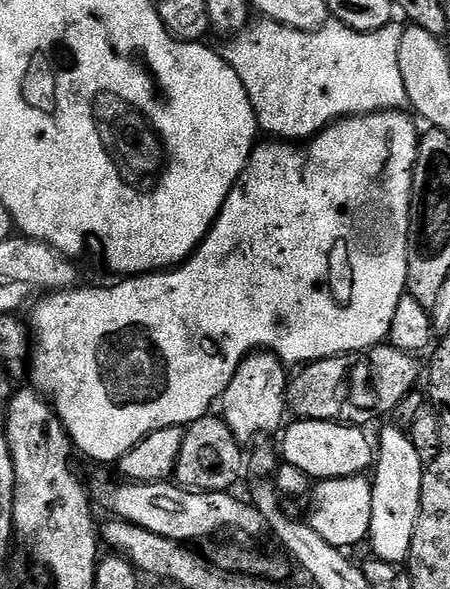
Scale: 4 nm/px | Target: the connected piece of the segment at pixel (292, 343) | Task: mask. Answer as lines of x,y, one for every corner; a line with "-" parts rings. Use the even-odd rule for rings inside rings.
380,112
378,114
364,114
362,116
348,116
342,120
336,120
327,127
326,130
315,135
306,143
307,146
302,150
302,145
292,144
287,140
267,140
267,143
256,145
255,150
249,156
249,160
245,164
245,168
241,172
241,176
235,181
235,186
229,192
229,196
225,200
225,204
221,208
218,220
211,225
211,231
203,237
203,242
190,258
182,263
178,268
172,268
154,274
141,274
138,276
127,276
116,286
103,286
98,290
95,286
87,286
84,290
80,288
72,288
69,290
56,290
48,293
46,296
40,297
34,303
35,311
29,317
29,330
33,335
33,353
29,358
29,371
31,370
30,385
38,390
48,402
52,403
56,414
59,416
63,427
67,429
67,435
71,437
74,449
79,450
83,454
88,454
95,462
111,462
118,463
120,458
127,455
130,450
138,444
147,434
153,430
161,428
169,428
170,426
182,426
184,428
196,422
199,418
208,417
211,405
218,403
222,399
225,388
229,384
229,380
233,380
233,372
237,372
239,365
244,362
248,354
254,354
260,350
270,352
279,357
288,367
295,368
300,364
316,362
317,360
325,360
326,358
335,358
339,354
355,354
359,350
368,350
374,346
380,345
390,335
391,325
393,324
393,312
397,312
397,304
401,304
401,300
407,294
407,227
411,224
411,192
410,189
398,186
395,182
410,183
411,173
415,170
415,156
419,148
420,131
415,131
415,126
409,119
403,115
403,112

